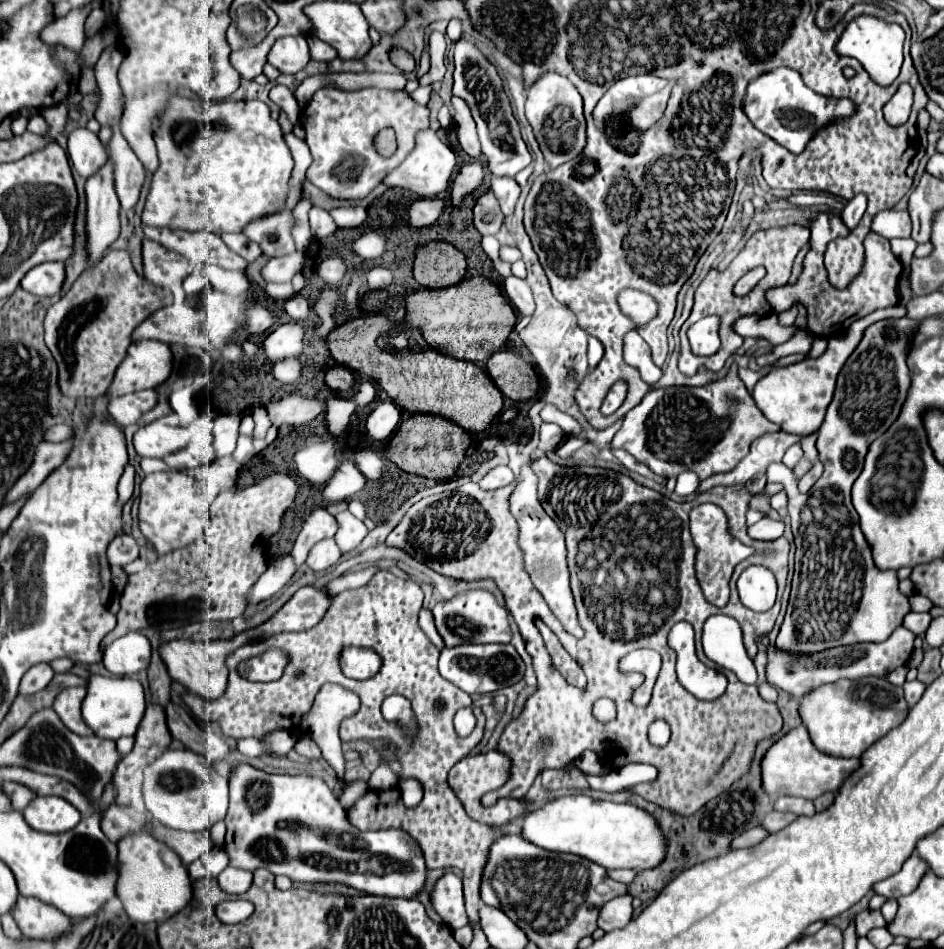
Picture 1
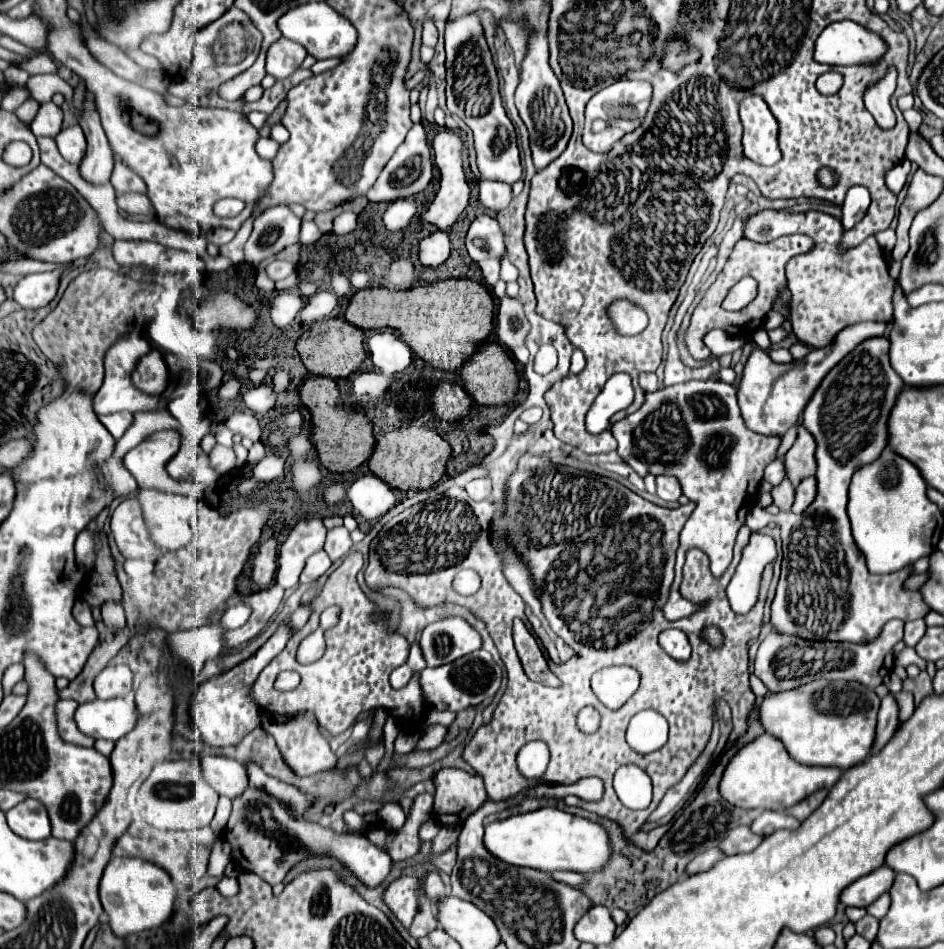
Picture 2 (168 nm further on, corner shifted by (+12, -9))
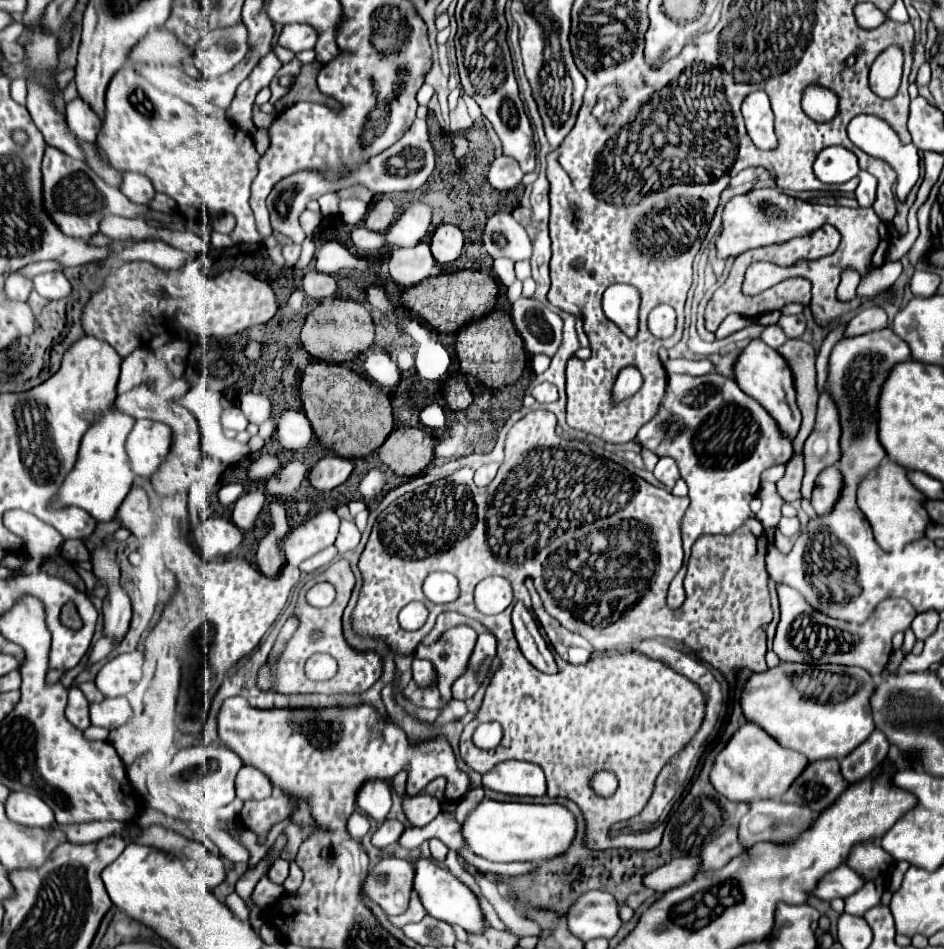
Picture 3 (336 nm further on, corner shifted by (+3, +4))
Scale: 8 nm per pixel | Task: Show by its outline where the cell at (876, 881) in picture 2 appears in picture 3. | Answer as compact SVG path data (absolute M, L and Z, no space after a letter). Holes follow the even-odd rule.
M841 865L829 873L825 873L817 885L813 887L811 895L821 899L821 901L833 901L835 897L849 897L861 887L861 877L849 869L847 865Z

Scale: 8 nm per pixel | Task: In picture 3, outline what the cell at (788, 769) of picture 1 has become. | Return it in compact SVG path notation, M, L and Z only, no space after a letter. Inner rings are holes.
M743 723L725 749L715 757L715 763L709 773L709 781L715 787L717 793L727 797L729 801L759 801L759 799L779 799L793 779L801 773L801 767L805 767L807 759L799 755L797 751L789 751L781 747L767 731L757 727L755 723Z

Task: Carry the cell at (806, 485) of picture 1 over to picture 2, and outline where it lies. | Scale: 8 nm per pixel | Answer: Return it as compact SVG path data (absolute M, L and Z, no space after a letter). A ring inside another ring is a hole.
M804 478L798 486L796 486L796 496L794 496L794 512L804 512L804 508L814 500L816 496L816 478Z

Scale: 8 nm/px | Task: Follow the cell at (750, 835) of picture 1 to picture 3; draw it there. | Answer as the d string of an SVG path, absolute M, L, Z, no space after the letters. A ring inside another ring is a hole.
M697 857L673 859L671 863L665 863L665 867L643 875L643 885L655 893L671 891L683 885L685 881L693 879L693 867L697 867Z

